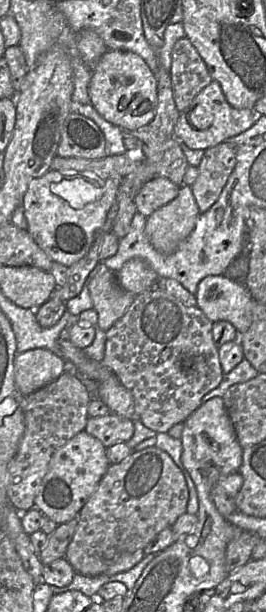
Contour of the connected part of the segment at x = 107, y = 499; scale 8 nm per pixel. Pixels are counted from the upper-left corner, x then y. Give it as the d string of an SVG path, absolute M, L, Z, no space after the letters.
M153 446L133 451L117 464L110 464L94 494L78 513L78 523L64 558L81 575L102 575L124 554L144 551L165 528L187 512L189 490L185 477L171 456Z

